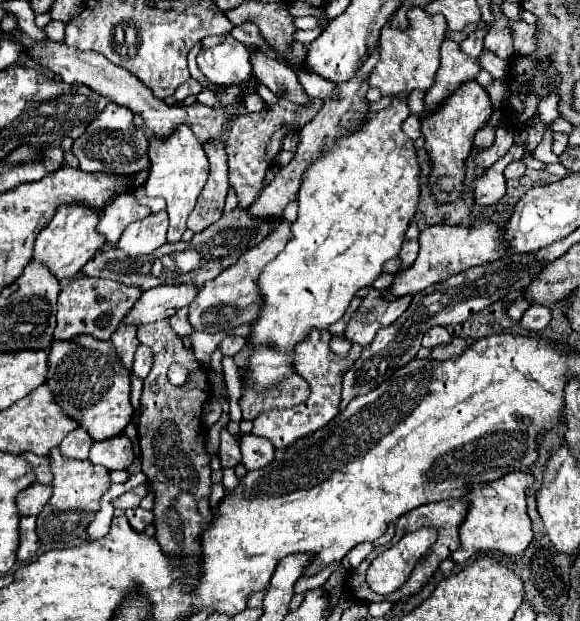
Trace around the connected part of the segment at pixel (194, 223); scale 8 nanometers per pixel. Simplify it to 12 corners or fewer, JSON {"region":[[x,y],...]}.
{"region":[[212,139],[204,149],[210,173],[188,229],[204,231],[222,217],[230,187],[224,143]]}

